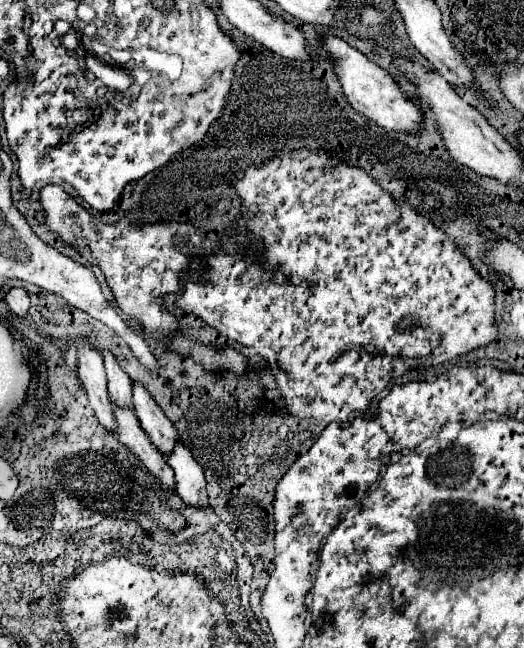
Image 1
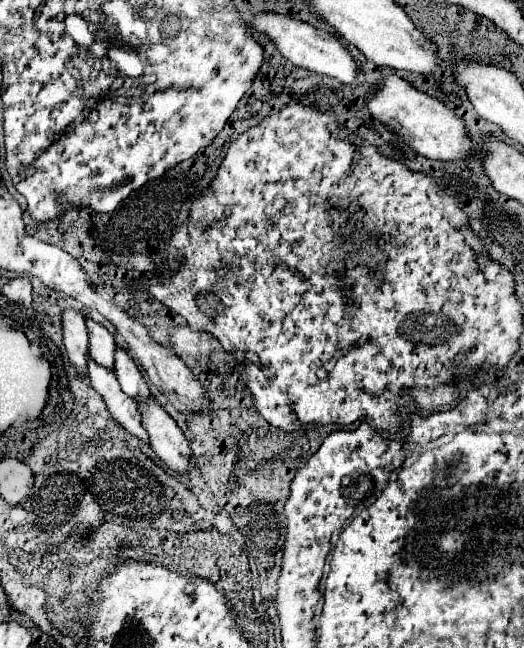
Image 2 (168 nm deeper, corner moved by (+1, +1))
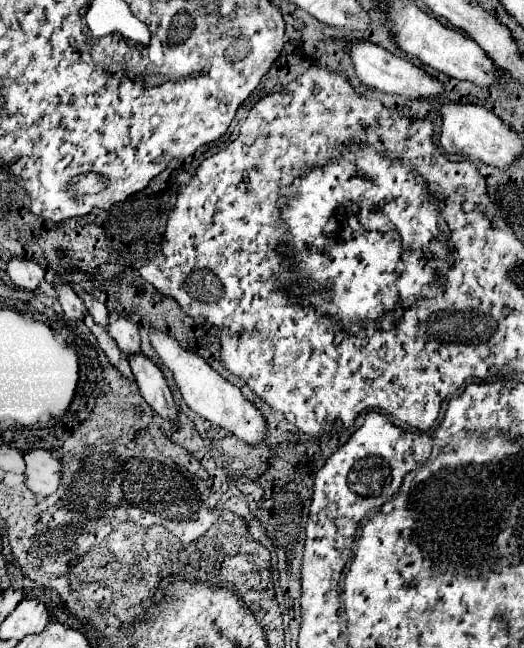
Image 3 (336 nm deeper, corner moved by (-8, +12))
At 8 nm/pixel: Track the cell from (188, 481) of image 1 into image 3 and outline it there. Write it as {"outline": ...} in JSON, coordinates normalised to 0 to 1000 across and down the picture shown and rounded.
{"outline":[[[261,546],[254,552],[246,552],[250,571],[258,577],[258,583],[265,586],[265,605],[273,611],[273,617],[315,648],[323,651],[338,651],[342,645],[342,633],[334,627],[334,617],[326,611],[326,602],[311,583],[311,574],[273,546]]]}

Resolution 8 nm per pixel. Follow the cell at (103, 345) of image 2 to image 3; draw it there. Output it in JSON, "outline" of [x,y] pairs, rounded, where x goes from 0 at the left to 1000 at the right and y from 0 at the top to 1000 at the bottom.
{"outline":[[[143,441],[143,451],[158,460],[158,466],[162,466],[162,472],[166,472],[166,481],[177,488],[181,500],[189,500],[189,503],[204,506],[204,497],[208,497],[208,481],[204,481],[200,469],[185,466],[181,460],[174,460],[174,457],[170,457],[170,454],[155,444],[155,441]]]}

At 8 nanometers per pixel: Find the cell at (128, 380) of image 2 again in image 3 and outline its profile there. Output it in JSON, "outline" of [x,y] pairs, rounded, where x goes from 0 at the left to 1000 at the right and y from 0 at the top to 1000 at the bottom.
{"outline":[[[212,485],[208,488],[208,506],[204,506],[204,512],[212,515],[212,522],[223,528],[227,540],[242,552],[269,543],[265,540],[265,512],[261,512],[261,503],[250,500],[242,491]]]}

